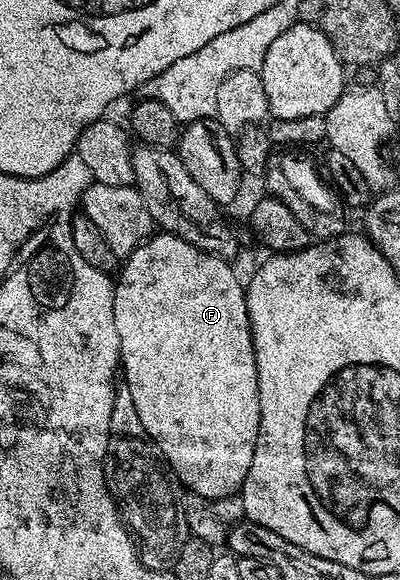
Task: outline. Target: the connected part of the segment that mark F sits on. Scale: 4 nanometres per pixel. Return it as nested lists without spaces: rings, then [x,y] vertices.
[[[155,233],[135,250],[132,255],[126,256],[125,262],[122,264],[121,272],[123,276],[114,280],[115,296],[113,297],[113,321],[117,321],[117,337],[119,338],[119,362],[121,364],[121,379],[125,386],[129,389],[129,393],[133,397],[133,406],[137,408],[137,417],[141,417],[141,425],[145,425],[145,433],[149,433],[156,445],[161,449],[161,453],[167,458],[167,464],[174,471],[176,480],[190,494],[200,495],[201,497],[209,497],[210,499],[220,499],[221,497],[229,497],[230,495],[242,492],[243,482],[249,473],[249,469],[253,465],[253,449],[257,445],[257,433],[259,432],[259,418],[261,417],[261,405],[259,404],[259,386],[257,385],[257,357],[253,349],[253,333],[251,332],[251,322],[249,321],[249,309],[247,308],[247,293],[245,290],[244,280],[235,276],[235,271],[231,268],[232,264],[225,259],[219,259],[216,255],[205,253],[201,249],[197,249],[197,245],[189,245],[189,241],[185,241],[181,237],[170,233]]]

